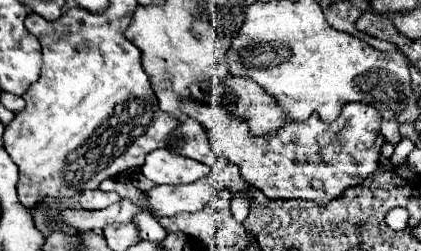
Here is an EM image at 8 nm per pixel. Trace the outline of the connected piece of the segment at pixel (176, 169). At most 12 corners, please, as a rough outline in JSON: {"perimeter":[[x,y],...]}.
{"perimeter":[[157,149],[141,171],[157,185],[197,181],[211,169]]}

